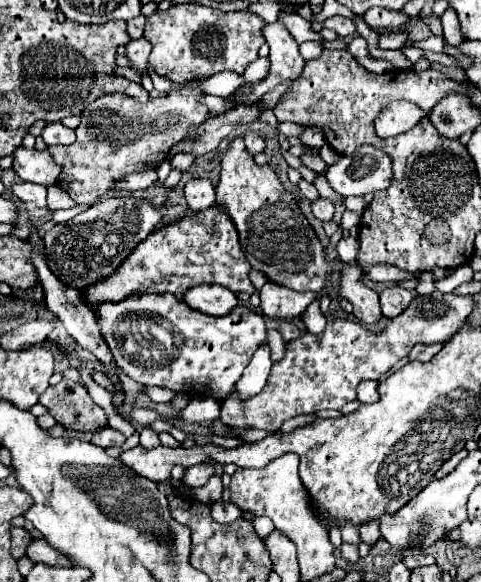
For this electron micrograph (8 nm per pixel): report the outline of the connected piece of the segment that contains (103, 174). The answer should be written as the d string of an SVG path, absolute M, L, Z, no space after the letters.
M187 82L185 88L147 104L139 104L125 94L107 94L89 104L81 114L83 124L75 130L77 140L71 146L51 148L53 160L62 166L59 184L77 204L93 204L127 174L157 168L167 158L171 146L185 138L189 126L207 120L207 108L201 102L203 92L197 84Z

